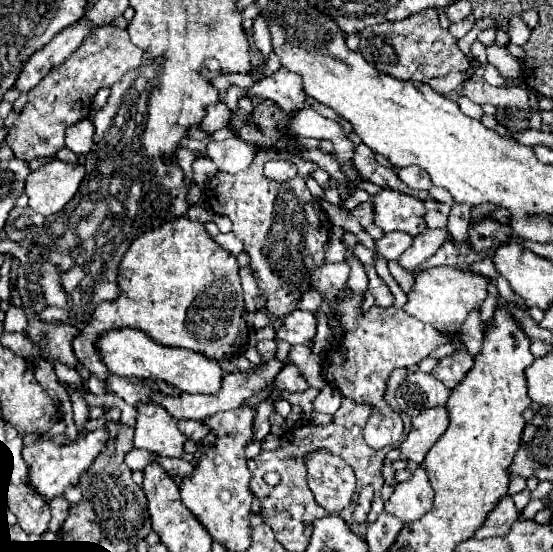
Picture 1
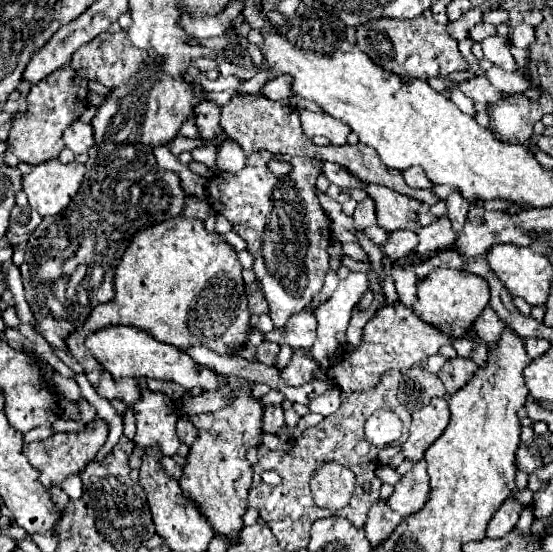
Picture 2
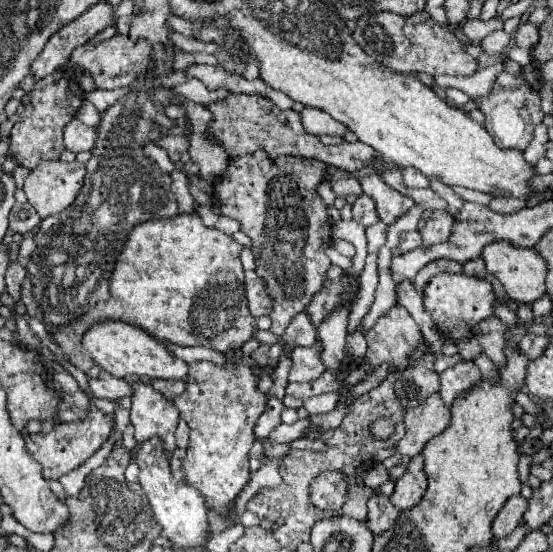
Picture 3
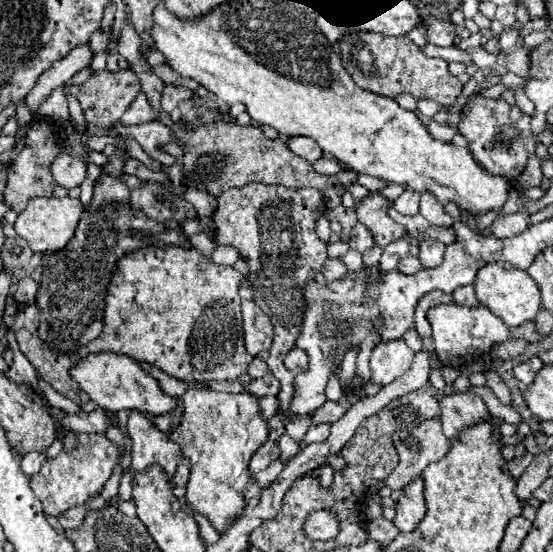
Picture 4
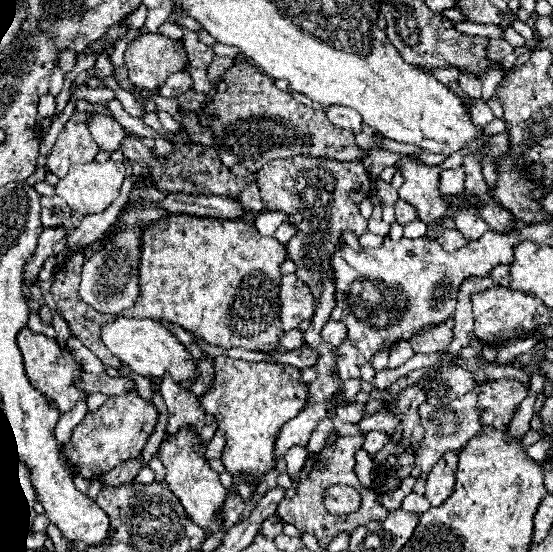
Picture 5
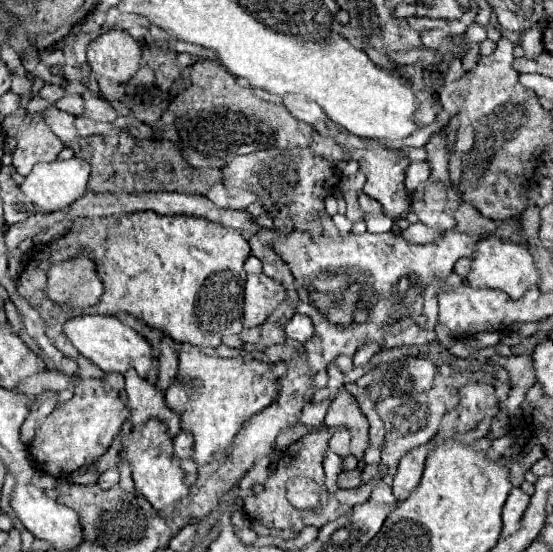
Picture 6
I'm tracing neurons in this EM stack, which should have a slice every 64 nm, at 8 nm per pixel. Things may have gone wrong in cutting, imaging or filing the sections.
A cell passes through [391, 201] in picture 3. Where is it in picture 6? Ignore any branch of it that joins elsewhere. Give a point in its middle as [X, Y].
[385, 172]

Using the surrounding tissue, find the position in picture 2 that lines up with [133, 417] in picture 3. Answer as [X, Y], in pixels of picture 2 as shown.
[133, 417]

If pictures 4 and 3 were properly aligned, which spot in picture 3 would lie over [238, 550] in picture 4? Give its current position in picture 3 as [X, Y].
[235, 518]

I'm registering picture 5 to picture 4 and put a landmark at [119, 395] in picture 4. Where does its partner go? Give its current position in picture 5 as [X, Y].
[155, 361]

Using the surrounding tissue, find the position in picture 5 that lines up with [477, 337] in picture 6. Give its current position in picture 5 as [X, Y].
[511, 343]

